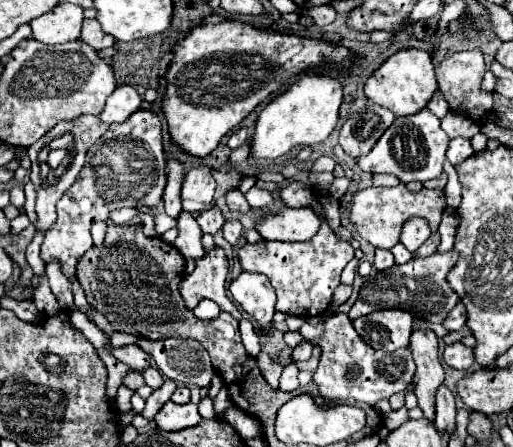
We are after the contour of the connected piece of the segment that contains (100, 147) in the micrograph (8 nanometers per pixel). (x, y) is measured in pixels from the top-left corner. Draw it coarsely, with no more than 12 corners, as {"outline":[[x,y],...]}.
{"outline":[[157,113],[91,145],[41,259],[75,277],[93,223],[155,207],[167,175]]}

